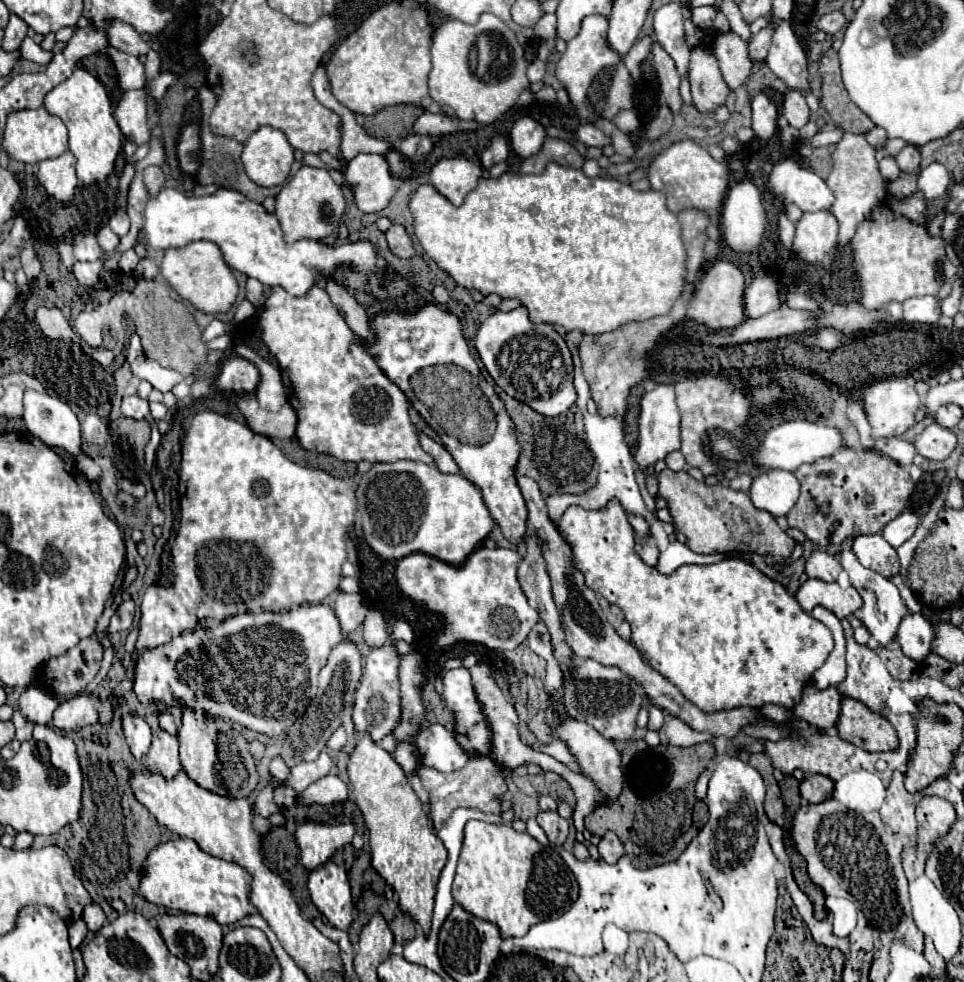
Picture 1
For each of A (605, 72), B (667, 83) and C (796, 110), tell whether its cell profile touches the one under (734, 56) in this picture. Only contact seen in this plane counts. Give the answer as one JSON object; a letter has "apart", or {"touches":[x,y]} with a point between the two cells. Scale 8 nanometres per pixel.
{"A":"apart","B":"apart","C":"apart"}

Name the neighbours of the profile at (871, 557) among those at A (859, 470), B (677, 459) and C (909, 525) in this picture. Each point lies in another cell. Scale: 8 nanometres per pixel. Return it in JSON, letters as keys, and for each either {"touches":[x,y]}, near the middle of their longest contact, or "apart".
{"A":{"touches":[865,532]},"B":"apart","C":{"touches":[888,542]}}

